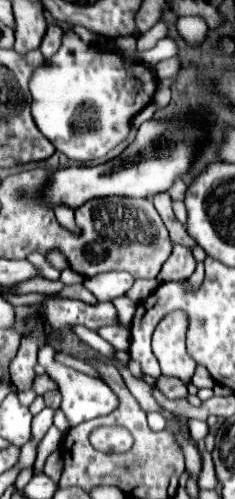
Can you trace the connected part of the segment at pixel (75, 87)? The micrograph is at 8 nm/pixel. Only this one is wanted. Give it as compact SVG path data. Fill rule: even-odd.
M66 29L60 49L54 53L54 57L46 59L44 65L36 67L36 71L30 79L32 117L34 117L36 127L42 131L42 135L48 137L50 143L58 151L62 151L68 159L92 161L92 159L104 157L108 151L112 151L116 145L120 145L128 137L128 133L132 129L132 117L138 115L152 101L156 87L158 87L156 75L144 63L140 63L132 57L126 57L118 51L102 51L94 45L88 45L76 33L72 33L72 29ZM84 115L88 115L88 119L96 121L98 129L94 129L94 131L72 129L76 117L84 117Z

